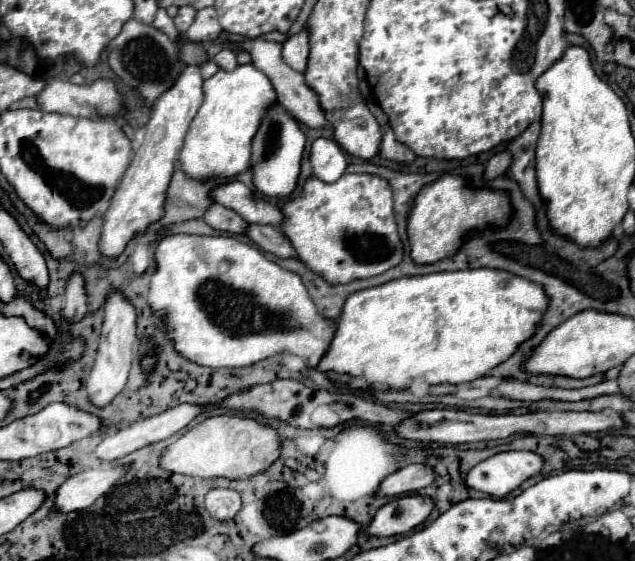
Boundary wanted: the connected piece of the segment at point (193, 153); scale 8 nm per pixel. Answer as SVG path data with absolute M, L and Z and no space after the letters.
M238 65L234 71L218 71L204 81L204 101L190 123L190 129L184 139L180 153L180 169L186 177L196 181L208 181L212 177L228 179L248 169L250 161L250 143L262 121L262 113L276 93L270 85L270 79L256 69L254 65Z

